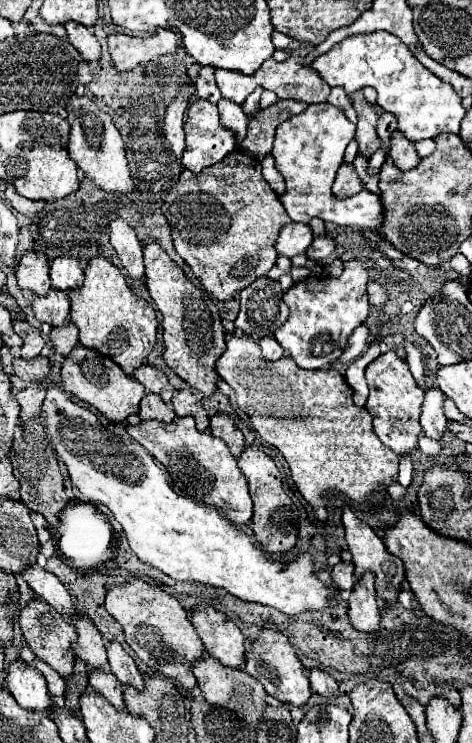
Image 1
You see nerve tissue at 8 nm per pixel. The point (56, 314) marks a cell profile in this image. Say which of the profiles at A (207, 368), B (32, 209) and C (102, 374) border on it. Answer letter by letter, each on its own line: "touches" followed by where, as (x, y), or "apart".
A: apart
B: apart
C: apart

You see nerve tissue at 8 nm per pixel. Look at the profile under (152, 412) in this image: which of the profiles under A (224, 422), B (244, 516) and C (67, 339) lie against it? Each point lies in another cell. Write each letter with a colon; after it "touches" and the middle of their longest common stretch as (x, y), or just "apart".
A: apart
B: touches (159, 420)
C: apart

